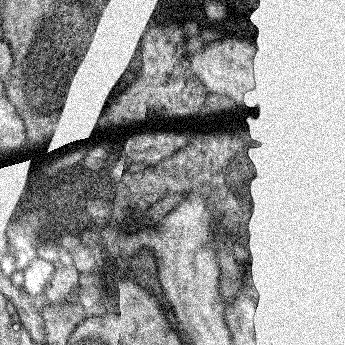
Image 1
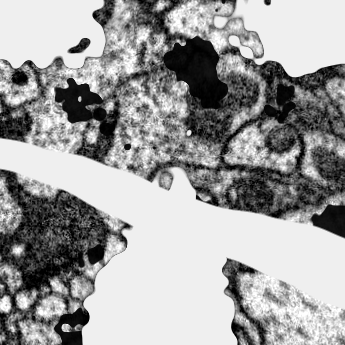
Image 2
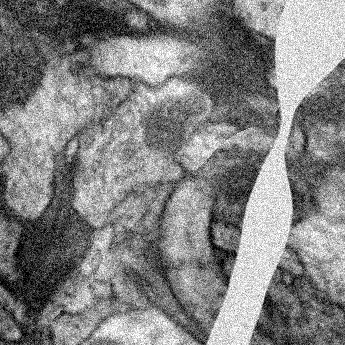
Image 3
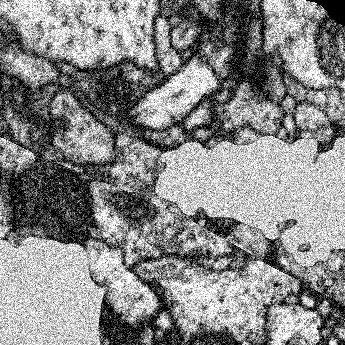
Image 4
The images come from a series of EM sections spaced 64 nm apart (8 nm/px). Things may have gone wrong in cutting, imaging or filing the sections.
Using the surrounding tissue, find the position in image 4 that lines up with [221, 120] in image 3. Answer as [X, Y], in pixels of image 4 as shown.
[55, 149]

